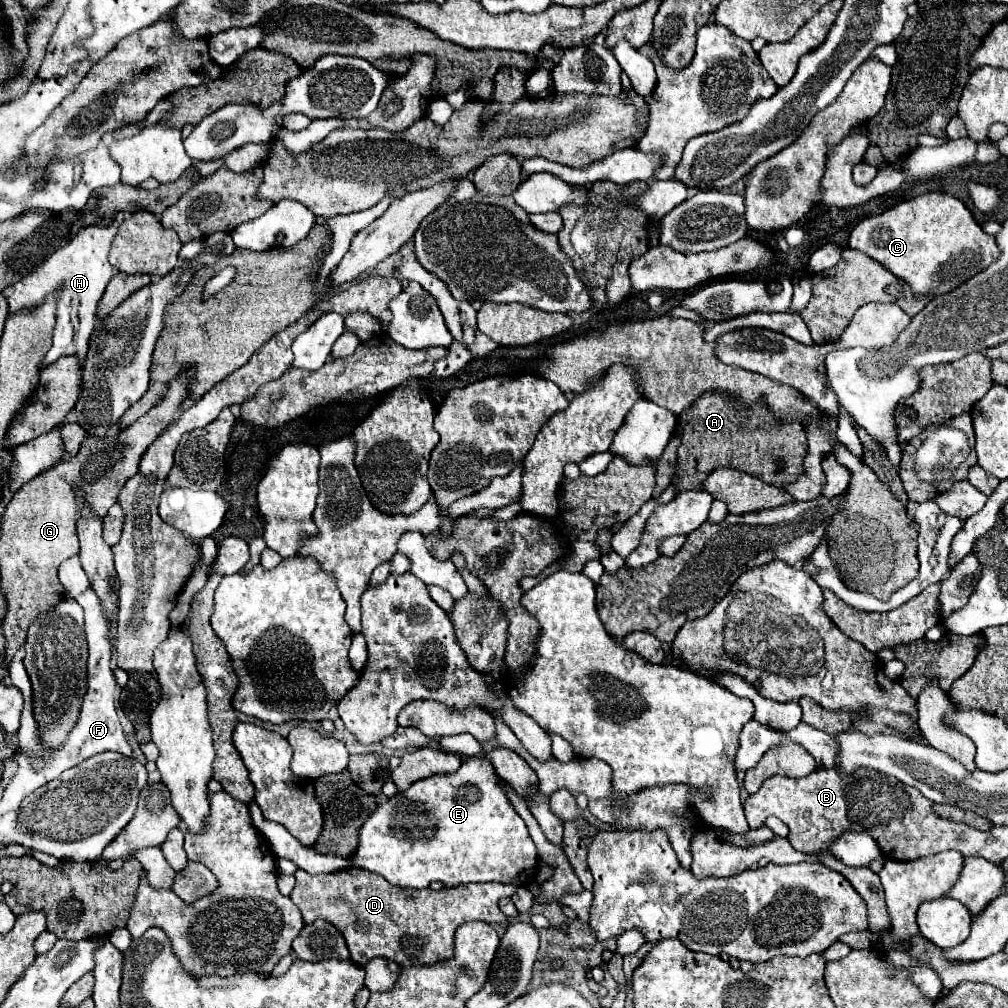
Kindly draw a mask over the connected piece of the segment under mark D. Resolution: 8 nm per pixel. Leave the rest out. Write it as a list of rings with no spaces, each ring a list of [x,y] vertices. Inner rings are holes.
[[[353,867],[315,877],[299,869],[295,879],[297,885],[291,891],[291,901],[299,907],[305,923],[325,919],[335,925],[345,937],[353,963],[365,965],[373,957],[387,957],[403,967],[449,959],[453,955],[455,929],[467,921],[507,923],[507,915],[501,913],[497,903],[499,899],[511,897],[519,888],[487,882],[465,883],[441,891],[401,889],[377,873]]]

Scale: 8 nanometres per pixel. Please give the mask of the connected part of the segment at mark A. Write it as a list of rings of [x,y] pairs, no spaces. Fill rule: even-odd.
[[[707,393],[705,397],[697,399],[697,405],[679,415],[679,425],[681,445],[677,449],[677,467],[673,477],[677,493],[703,489],[709,473],[719,467],[741,469],[743,473],[759,477],[763,483],[769,483],[777,489],[785,489],[789,483],[795,483],[803,473],[803,461],[807,455],[807,433],[803,425],[797,421],[775,421],[773,413],[763,403],[739,411],[733,399]],[[777,457],[785,461],[785,467],[775,465]]]

